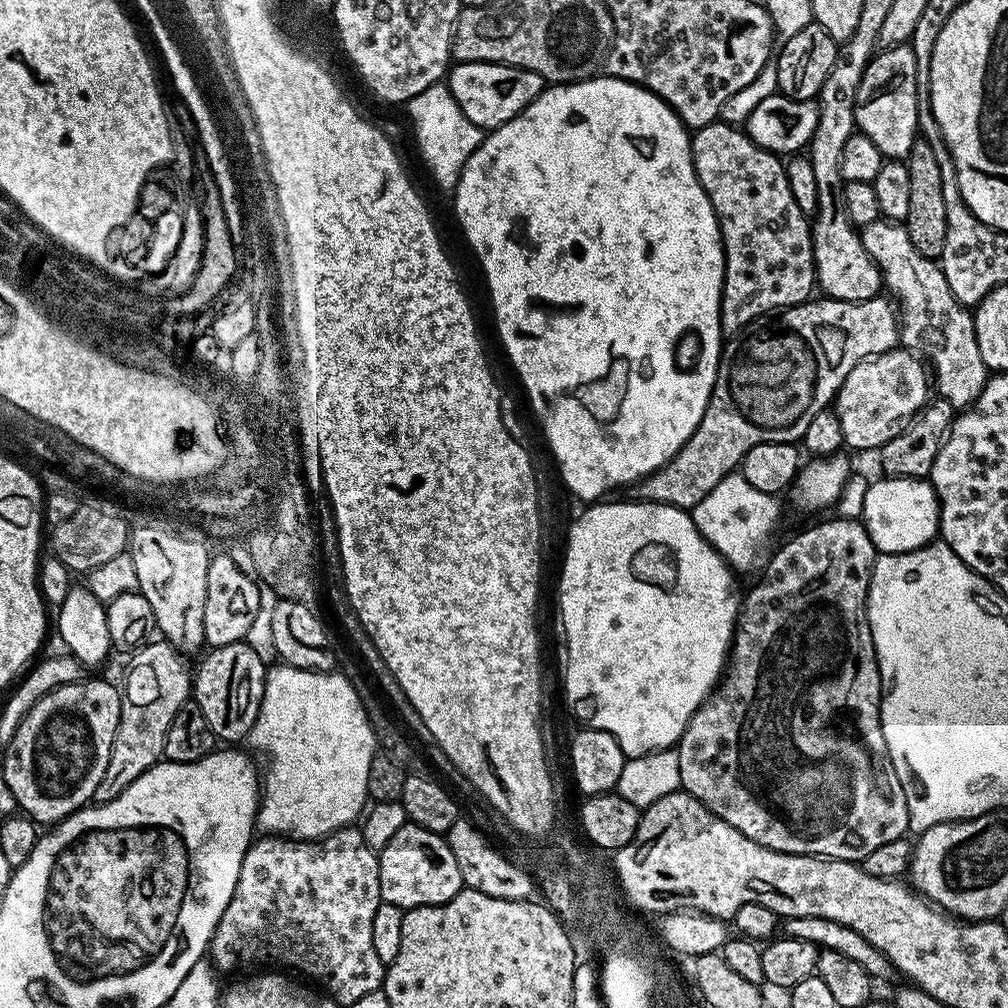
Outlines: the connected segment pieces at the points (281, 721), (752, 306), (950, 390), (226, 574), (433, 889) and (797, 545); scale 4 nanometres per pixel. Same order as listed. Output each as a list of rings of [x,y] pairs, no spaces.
[[[279,667],[267,669],[258,718],[246,737],[247,747],[257,757],[264,756],[268,763],[268,769],[262,772],[262,795],[256,822],[264,834],[287,834],[297,840],[314,841],[339,828],[349,827],[355,821],[352,819],[365,811],[366,778],[370,774],[370,762],[377,755],[378,743],[363,702],[347,677],[336,670],[307,672],[301,668]]]
[[[723,122],[707,124],[691,133],[690,143],[692,146],[692,165],[696,171],[696,177],[706,194],[706,198],[710,198],[710,206],[714,210],[716,221],[720,227],[720,241],[724,244],[724,285],[720,291],[720,330],[725,337],[730,337],[748,325],[751,320],[757,320],[760,316],[767,316],[781,308],[803,304],[813,295],[817,282],[816,263],[812,253],[810,220],[802,210],[798,210],[798,202],[794,202],[794,194],[790,194],[790,182],[786,182],[786,170],[784,169],[785,161],[777,153],[767,152],[765,148],[754,143],[747,131]]]
[[[883,218],[870,222],[870,226],[860,232],[860,241],[866,246],[866,254],[870,254],[879,266],[887,295],[898,302],[900,344],[907,351],[919,354],[930,365],[934,392],[939,399],[950,402],[953,410],[971,408],[990,375],[978,351],[973,313],[954,298],[939,263],[918,254],[903,223]]]
[[[227,554],[213,555],[208,562],[206,606],[204,607],[204,643],[212,648],[239,644],[247,637],[258,613],[261,585],[243,573]]]
[[[407,822],[378,852],[380,858],[380,899],[402,909],[450,902],[464,887],[458,861],[450,854],[447,839],[441,833]]]
[[[859,519],[856,520],[824,520],[821,524],[812,524],[809,528],[801,530],[797,536],[792,536],[784,545],[777,547],[773,551],[772,557],[768,559],[767,566],[759,573],[760,581],[749,590],[748,596],[743,597],[740,615],[736,621],[736,631],[732,634],[732,647],[730,655],[726,661],[727,672],[716,685],[711,696],[701,704],[700,708],[690,718],[686,730],[680,736],[680,742],[675,749],[678,754],[678,774],[680,775],[680,788],[690,793],[698,802],[705,804],[709,810],[722,822],[730,822],[734,830],[742,830],[746,838],[751,838],[753,842],[758,842],[758,846],[766,846],[770,850],[778,850],[786,854],[802,854],[803,856],[826,856],[829,860],[851,860],[853,862],[863,862],[866,854],[878,850],[878,846],[886,846],[886,842],[894,842],[901,839],[908,832],[908,799],[909,793],[902,790],[902,779],[894,770],[894,762],[888,753],[886,738],[882,734],[882,722],[880,721],[880,667],[876,661],[876,651],[874,650],[874,638],[870,634],[870,622],[868,621],[868,587],[872,577],[872,567],[878,558],[878,553],[874,542],[868,536],[868,529],[864,527]]]

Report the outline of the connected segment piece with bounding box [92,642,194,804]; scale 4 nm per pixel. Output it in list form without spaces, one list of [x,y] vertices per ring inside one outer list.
[[[167,642],[152,643],[145,643],[131,653],[132,661],[128,664],[128,673],[124,676],[120,693],[118,730],[114,734],[110,762],[106,762],[106,774],[102,774],[102,782],[98,782],[98,790],[94,790],[92,795],[95,803],[105,804],[118,798],[118,794],[122,794],[130,782],[142,778],[146,770],[161,763],[166,730],[170,730],[174,714],[178,714],[193,691],[194,680],[184,661],[187,659]]]

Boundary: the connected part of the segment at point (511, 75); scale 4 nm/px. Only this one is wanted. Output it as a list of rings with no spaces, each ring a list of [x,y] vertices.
[[[459,62],[451,65],[446,76],[446,83],[454,102],[478,126],[481,130],[491,130],[510,122],[538,94],[544,91],[546,82],[538,74],[530,70],[515,68],[513,64],[487,64],[486,62],[470,62],[462,64]]]

